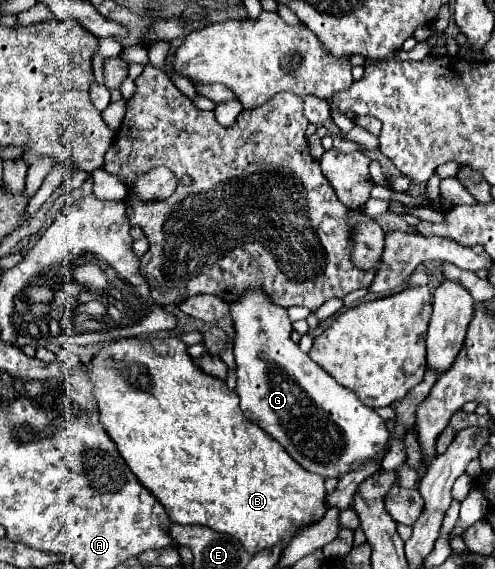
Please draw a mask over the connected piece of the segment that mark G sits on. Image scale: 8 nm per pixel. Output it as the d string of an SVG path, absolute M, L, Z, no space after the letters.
M252 287L242 299L230 303L230 317L236 331L234 361L240 409L246 419L276 439L298 465L322 477L342 477L386 451L384 419L300 351L290 339L294 329L284 307L270 303L264 291Z

